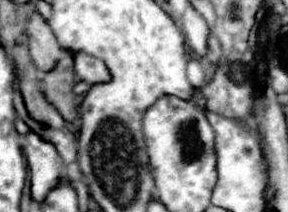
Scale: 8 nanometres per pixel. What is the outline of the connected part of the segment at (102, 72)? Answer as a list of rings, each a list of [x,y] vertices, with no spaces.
[[[74,52],[74,72],[78,80],[84,80],[88,84],[98,84],[110,80],[110,72],[102,60],[86,54],[86,52]]]

